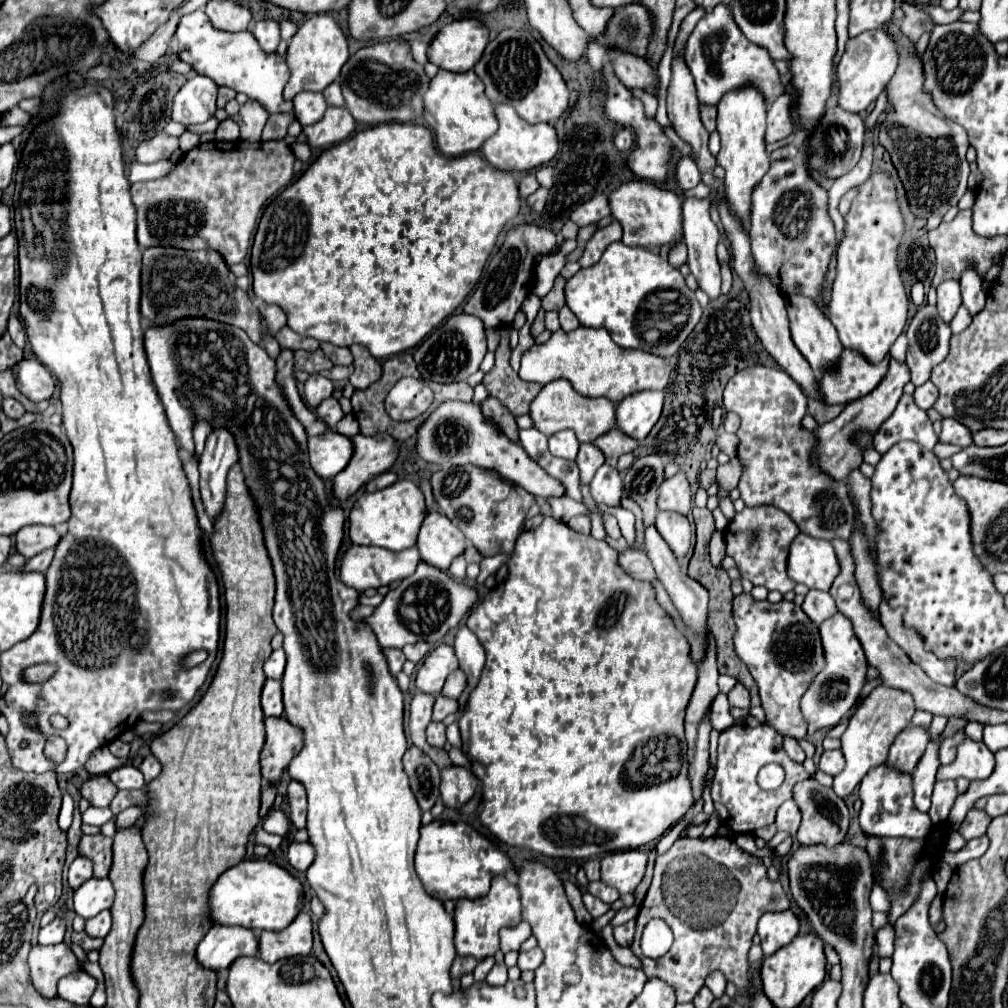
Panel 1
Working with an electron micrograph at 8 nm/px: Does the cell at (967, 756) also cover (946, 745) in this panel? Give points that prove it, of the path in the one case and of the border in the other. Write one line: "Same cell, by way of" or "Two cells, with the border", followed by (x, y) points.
Two cells, with the border (941, 766), (949, 765), (953, 763), (953, 761), (955, 761), (958, 752), (958, 747), (966, 737)

